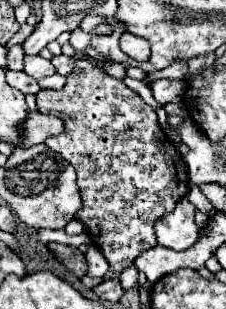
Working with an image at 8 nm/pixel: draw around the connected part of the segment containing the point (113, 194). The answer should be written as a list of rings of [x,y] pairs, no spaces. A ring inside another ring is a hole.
[[[76,60],[74,70],[66,76],[66,86],[62,90],[40,90],[36,94],[36,102],[38,112],[56,116],[64,122],[64,130],[56,138],[48,138],[46,144],[76,168],[82,196],[82,208],[76,212],[76,220],[84,224],[92,244],[102,250],[110,270],[120,274],[124,268],[134,264],[136,254],[156,244],[154,222],[172,212],[176,202],[186,196],[190,184],[184,158],[162,132],[156,110],[122,80],[108,76],[89,61]]]

